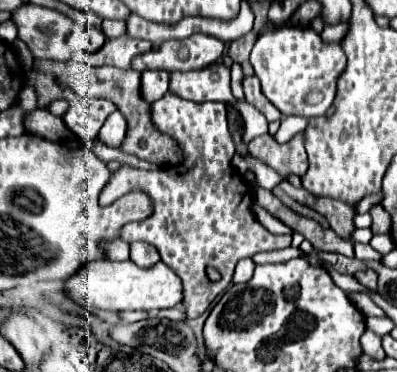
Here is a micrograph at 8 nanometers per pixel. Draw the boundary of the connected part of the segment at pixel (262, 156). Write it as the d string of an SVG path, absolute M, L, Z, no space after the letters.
M264 134L250 140L248 150L256 160L274 168L282 178L288 178L290 174L302 178L308 170L308 158L302 144L302 134L296 134L286 144L278 144L274 138Z

